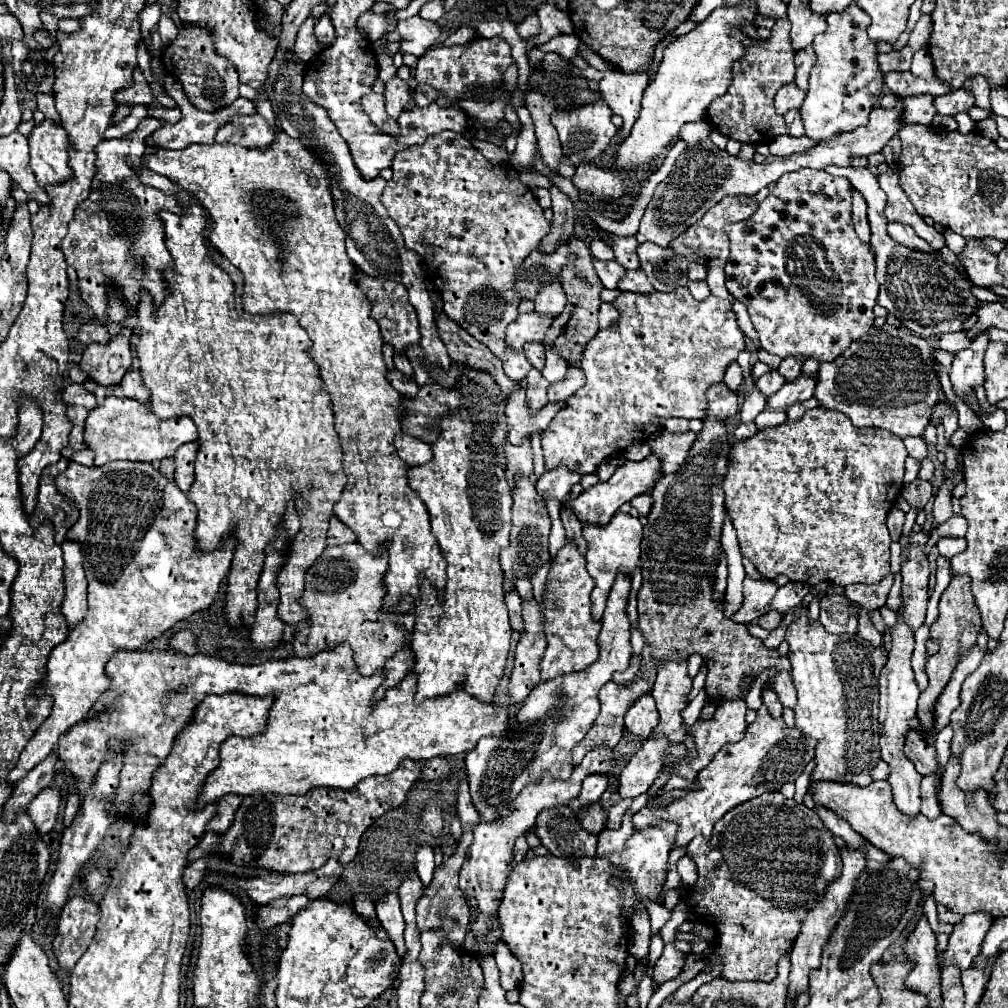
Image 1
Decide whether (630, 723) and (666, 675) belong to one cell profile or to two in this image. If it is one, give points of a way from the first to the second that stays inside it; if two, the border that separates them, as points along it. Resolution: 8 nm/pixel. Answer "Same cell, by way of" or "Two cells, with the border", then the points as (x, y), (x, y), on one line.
Two cells, with the border (651, 693), (651, 696), (653, 696), (653, 698), (655, 699), (656, 709), (659, 715), (659, 725), (656, 727), (656, 730), (651, 734), (651, 737)

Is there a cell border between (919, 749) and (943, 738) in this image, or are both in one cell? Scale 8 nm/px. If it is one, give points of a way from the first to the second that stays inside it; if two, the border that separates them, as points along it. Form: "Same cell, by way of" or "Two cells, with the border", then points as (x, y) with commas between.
Two cells, with the border (931, 742), (932, 745), (935, 747), (937, 753), (941, 774)

